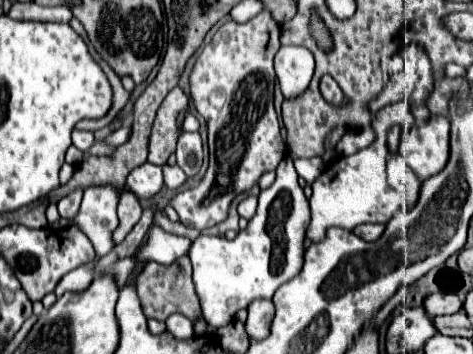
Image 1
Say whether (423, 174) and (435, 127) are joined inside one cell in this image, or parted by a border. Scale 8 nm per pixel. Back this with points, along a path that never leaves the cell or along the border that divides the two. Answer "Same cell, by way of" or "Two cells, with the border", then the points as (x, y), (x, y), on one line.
Same cell, by way of (418, 168)

